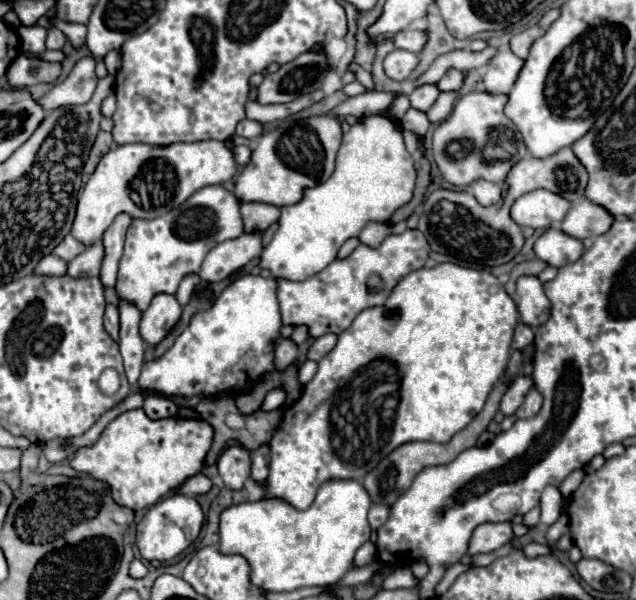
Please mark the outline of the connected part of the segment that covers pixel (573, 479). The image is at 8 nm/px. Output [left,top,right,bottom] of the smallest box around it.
[560,469,584,499]

